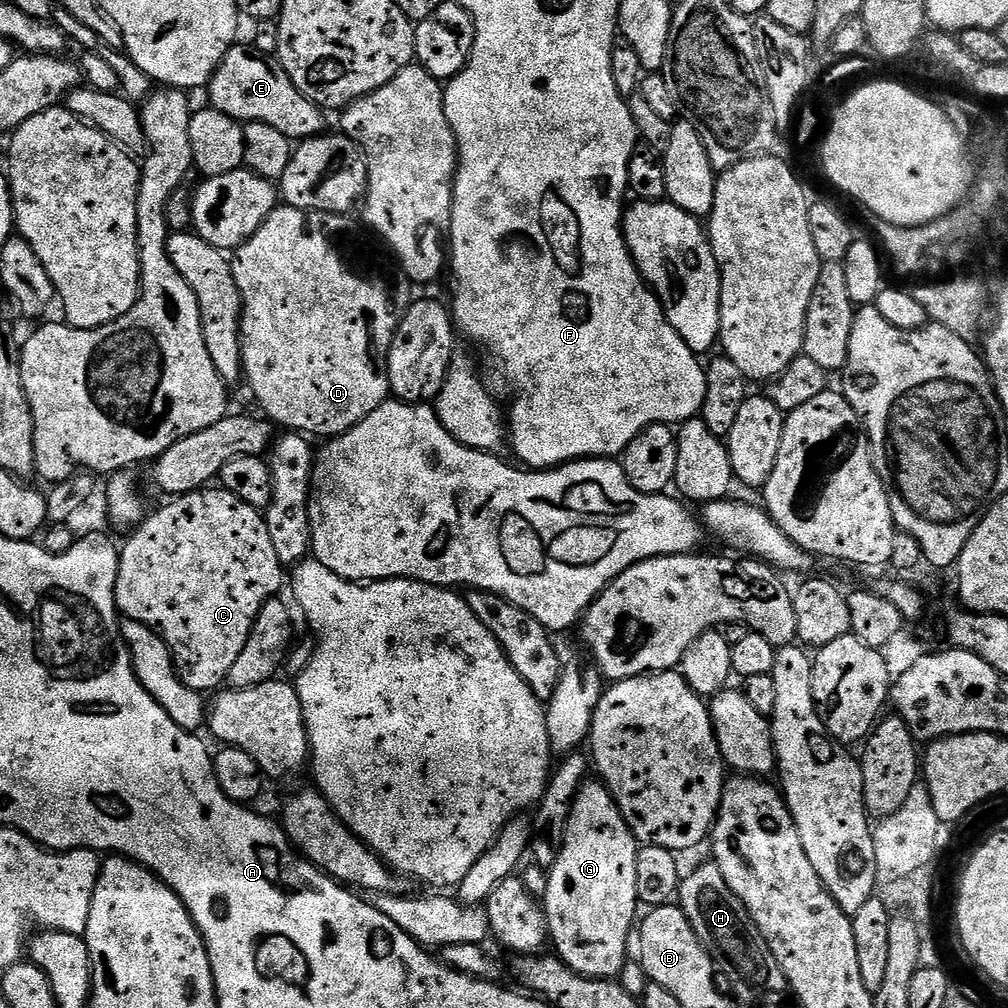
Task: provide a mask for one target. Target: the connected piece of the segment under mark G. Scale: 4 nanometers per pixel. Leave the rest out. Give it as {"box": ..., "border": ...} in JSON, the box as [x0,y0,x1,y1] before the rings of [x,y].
{"box":[542,782,638,980],"border":[[[585,782],[574,798],[572,812],[568,816],[562,854],[558,854],[558,862],[554,862],[554,866],[547,873],[548,885],[542,898],[542,907],[547,917],[547,935],[552,944],[556,943],[555,955],[580,976],[595,980],[611,980],[619,977],[624,971],[624,965],[629,963],[628,939],[631,936],[633,939],[634,925],[638,920],[638,841],[628,828],[624,815],[620,813],[620,808],[612,797],[612,791],[603,782],[592,783]]]}

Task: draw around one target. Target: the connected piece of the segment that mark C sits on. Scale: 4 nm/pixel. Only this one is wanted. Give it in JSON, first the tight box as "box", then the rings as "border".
{"box":[116,486,286,694],"border":[[[205,486],[199,492],[188,492],[184,496],[178,496],[167,501],[165,508],[160,508],[156,513],[145,515],[143,522],[131,533],[132,536],[119,549],[120,565],[118,566],[118,578],[116,579],[116,606],[121,617],[136,619],[152,628],[166,642],[166,646],[172,652],[176,673],[182,683],[188,688],[201,694],[208,694],[211,688],[219,689],[220,683],[227,681],[234,669],[238,656],[242,654],[250,638],[255,619],[268,600],[279,597],[280,587],[286,584],[286,568],[281,564],[278,553],[274,551],[274,542],[270,542],[270,530],[268,521],[262,515],[261,509],[242,502],[242,498],[234,498],[234,494],[225,492],[219,486]]]}

